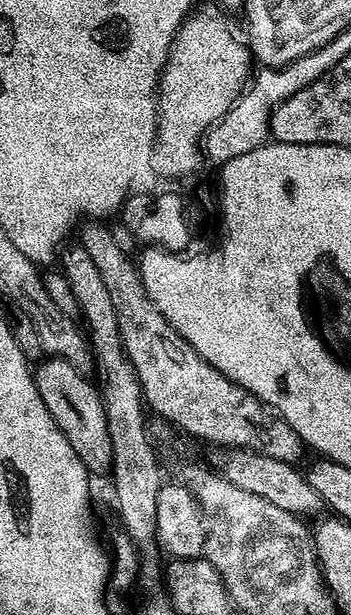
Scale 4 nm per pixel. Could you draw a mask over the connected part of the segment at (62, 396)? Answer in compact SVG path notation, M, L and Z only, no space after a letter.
M42 359L36 365L35 379L39 398L43 398L43 406L51 410L51 418L55 418L55 426L59 426L67 442L71 442L71 450L79 454L90 473L108 473L113 466L113 448L98 385L90 377L89 381L69 360Z

